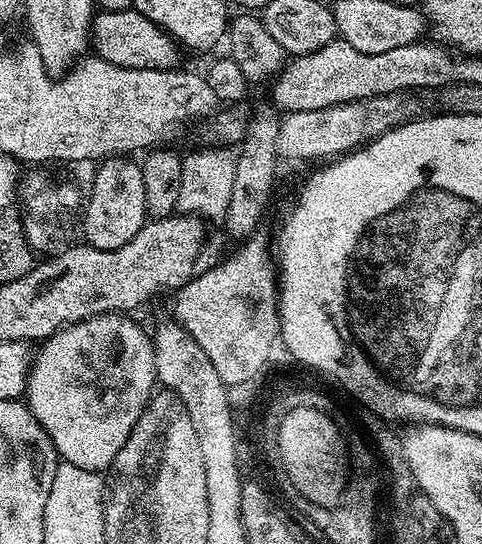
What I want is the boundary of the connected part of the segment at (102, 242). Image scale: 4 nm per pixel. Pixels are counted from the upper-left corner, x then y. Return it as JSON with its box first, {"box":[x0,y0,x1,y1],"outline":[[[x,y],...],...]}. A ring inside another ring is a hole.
{"box":[80,155,148,249],"outline":[[[126,155],[107,157],[95,168],[99,169],[94,173],[94,182],[84,201],[86,218],[80,221],[80,229],[86,232],[85,244],[97,249],[119,249],[146,224],[148,214],[144,203],[142,166],[137,160],[134,162],[130,159]]]}

